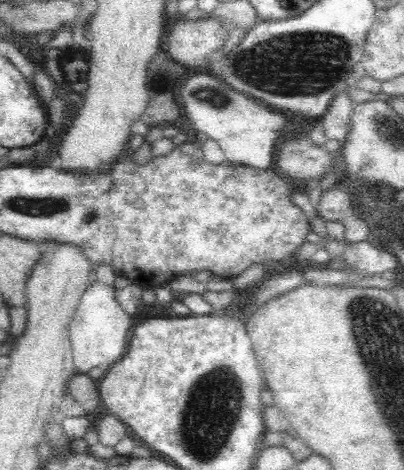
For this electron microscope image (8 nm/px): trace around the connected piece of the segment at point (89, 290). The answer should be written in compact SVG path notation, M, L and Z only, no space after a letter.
M96 277L95 282L89 284L82 294L69 328L75 370L82 374L92 368L102 368L108 371L115 362L122 358L123 354L126 354L132 327L132 315L118 305L114 286Z

